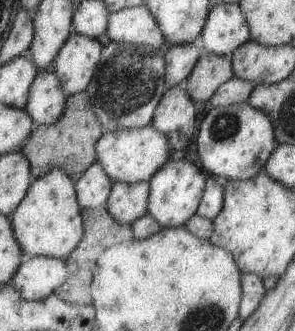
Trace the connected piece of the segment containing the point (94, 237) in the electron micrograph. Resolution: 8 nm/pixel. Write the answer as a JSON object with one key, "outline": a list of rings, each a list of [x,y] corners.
{"outline":[[[98,206],[95,208],[83,208],[81,211],[83,219],[83,236],[78,242],[78,245],[68,254],[65,259],[65,266],[68,270],[68,281],[64,291],[60,297],[68,299],[66,303],[82,303],[81,305],[88,305],[91,303],[91,295],[89,294],[89,287],[91,284],[91,268],[94,267],[96,258],[103,251],[104,248],[112,244],[129,243],[132,241],[133,233],[131,224],[121,224],[113,219],[108,213],[107,207]]]}

